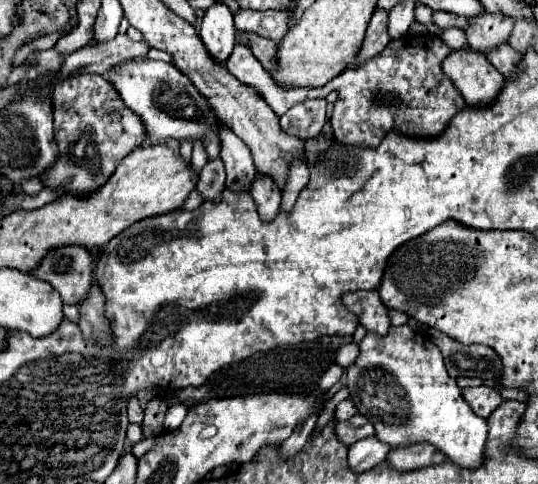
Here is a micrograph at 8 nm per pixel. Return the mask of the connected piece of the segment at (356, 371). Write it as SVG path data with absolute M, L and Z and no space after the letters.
M392 326L386 336L368 332L360 342L360 354L356 362L346 368L346 386L350 388L350 400L354 402L358 412L372 422L378 440L394 448L412 442L430 442L438 450L442 450L448 460L462 468L476 468L482 464L484 444L488 436L486 420L478 418L468 402L460 396L456 380L448 376L442 354L428 336L414 332L410 326Z

